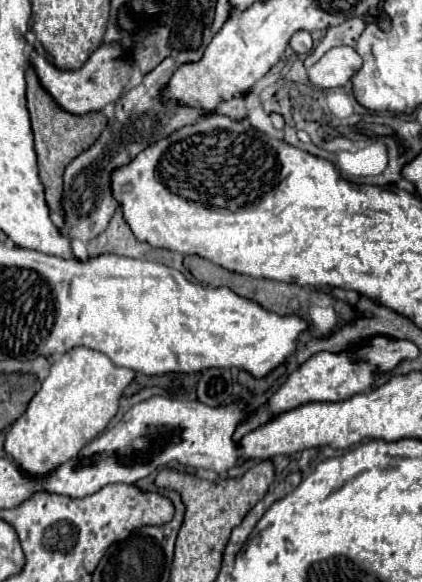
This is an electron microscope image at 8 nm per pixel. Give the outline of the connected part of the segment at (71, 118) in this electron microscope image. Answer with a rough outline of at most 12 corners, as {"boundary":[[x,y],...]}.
{"boundary":[[29,63],[27,107],[47,205],[61,215],[63,169],[105,129],[73,115]]}

